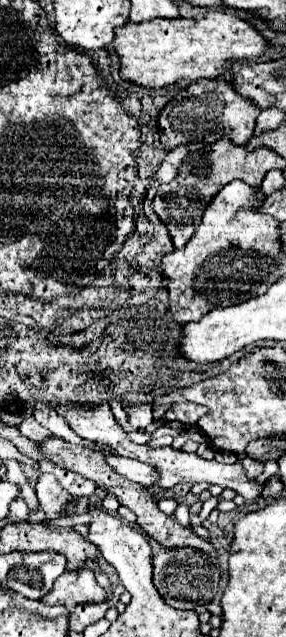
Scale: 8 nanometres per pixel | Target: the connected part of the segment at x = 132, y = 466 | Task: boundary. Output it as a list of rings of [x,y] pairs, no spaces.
[[[102,452],[106,462],[110,462],[110,466],[120,474],[120,476],[126,476],[142,486],[154,486],[156,480],[158,480],[158,472],[154,468],[150,468],[148,464],[144,462],[138,462],[138,460],[132,460],[132,458],[122,458],[122,456],[116,456],[114,452]]]

